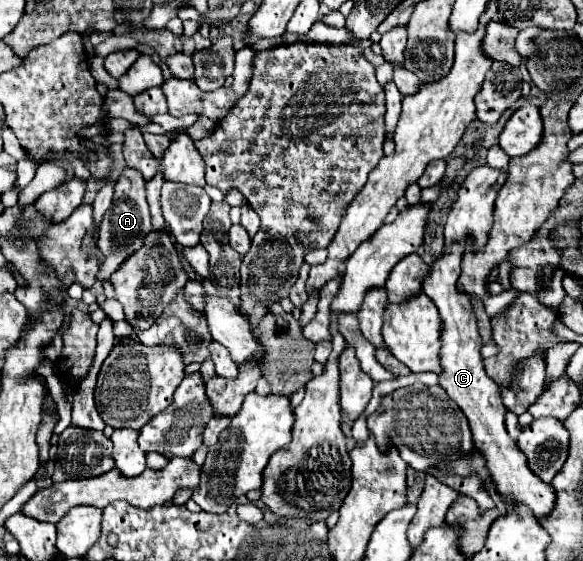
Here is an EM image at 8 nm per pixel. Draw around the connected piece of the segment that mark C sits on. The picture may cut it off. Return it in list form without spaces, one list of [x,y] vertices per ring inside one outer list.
[[[455,246],[455,250],[443,252],[443,256],[431,266],[431,274],[423,282],[423,292],[433,300],[439,310],[443,328],[441,328],[441,374],[439,386],[447,392],[447,396],[463,410],[469,420],[475,446],[485,454],[485,466],[495,482],[497,492],[503,500],[511,504],[527,506],[537,520],[543,520],[555,508],[555,490],[551,484],[539,480],[527,466],[527,456],[519,450],[517,442],[505,430],[505,406],[499,396],[499,386],[491,380],[483,368],[481,358],[481,338],[477,334],[477,320],[469,302],[469,296],[459,288],[459,264],[463,256],[463,246]]]

